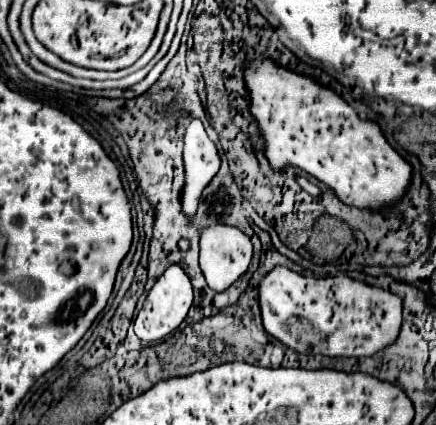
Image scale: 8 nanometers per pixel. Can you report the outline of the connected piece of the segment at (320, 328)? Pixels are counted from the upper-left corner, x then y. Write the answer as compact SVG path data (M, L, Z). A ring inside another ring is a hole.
M274 267L260 283L264 329L284 345L308 355L370 357L390 345L402 327L402 303L390 291L370 287L346 275L316 279L286 267Z

